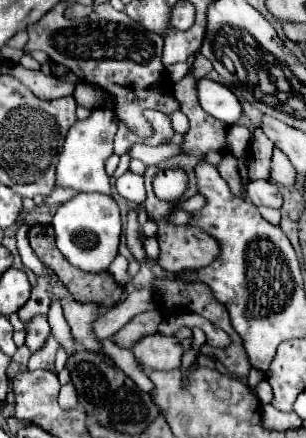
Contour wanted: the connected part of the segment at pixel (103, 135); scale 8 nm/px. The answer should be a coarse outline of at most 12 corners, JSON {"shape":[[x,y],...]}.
{"shape":[[97,108],[77,120],[55,188],[111,194],[103,168],[117,118]]}

